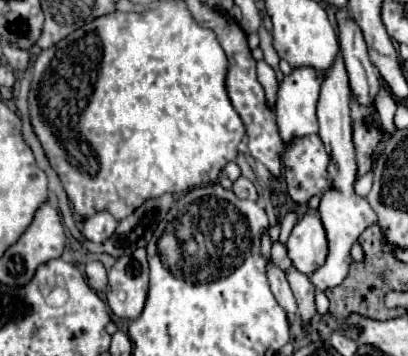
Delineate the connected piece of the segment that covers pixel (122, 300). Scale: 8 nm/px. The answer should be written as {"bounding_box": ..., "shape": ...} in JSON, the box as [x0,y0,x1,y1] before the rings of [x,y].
{"bounding_box":[105,248,149,320],"shape":[[[137,248],[131,256],[121,256],[115,262],[115,266],[109,270],[109,284],[107,284],[107,290],[105,290],[105,298],[107,298],[111,312],[117,318],[135,320],[145,306],[147,284],[149,284],[149,266],[147,266],[145,248]]]}

